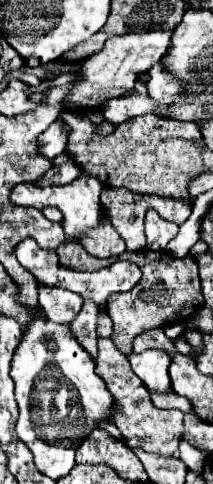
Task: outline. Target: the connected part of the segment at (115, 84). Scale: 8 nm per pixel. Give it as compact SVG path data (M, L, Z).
M145 31L145 33L125 33L123 37L115 35L105 41L105 47L83 59L83 79L71 89L67 101L69 107L97 107L105 103L107 99L121 97L127 89L133 89L137 77L145 71L149 71L155 63L161 61L161 57L167 53L167 47L171 43L173 31Z

